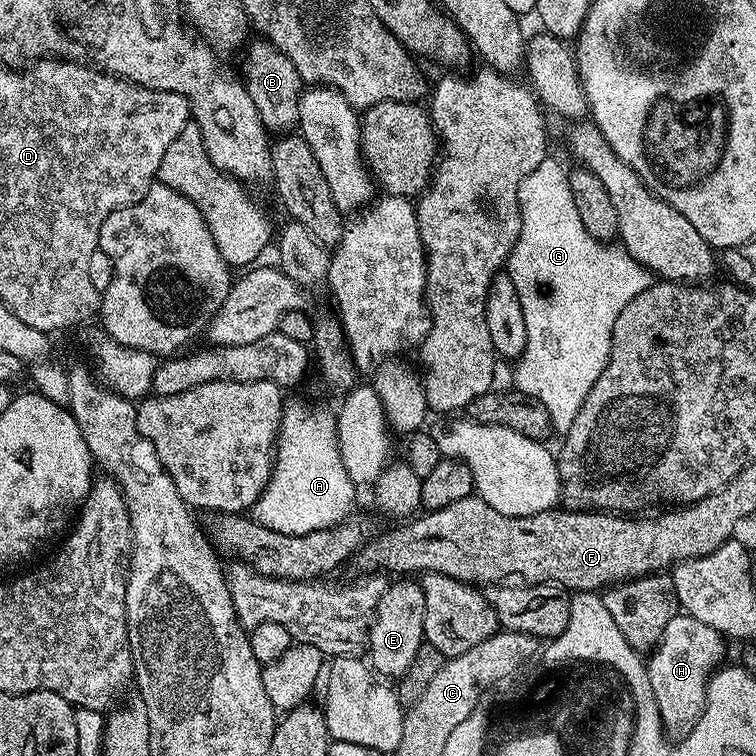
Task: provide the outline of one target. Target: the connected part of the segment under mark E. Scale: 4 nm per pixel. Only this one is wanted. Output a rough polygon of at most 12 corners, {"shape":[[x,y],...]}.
{"shape":[[396,578],[366,628],[372,672],[398,678],[424,639],[424,592]]}

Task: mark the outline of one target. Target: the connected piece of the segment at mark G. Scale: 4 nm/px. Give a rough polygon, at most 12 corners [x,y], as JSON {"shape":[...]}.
{"shape":[[555,158],[522,178],[514,388],[570,430],[654,277],[583,228]]}

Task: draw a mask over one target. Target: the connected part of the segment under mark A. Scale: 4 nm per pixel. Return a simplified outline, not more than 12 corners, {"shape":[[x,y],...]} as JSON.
{"shape":[[285,403],[255,521],[281,534],[353,515],[335,415]]}

